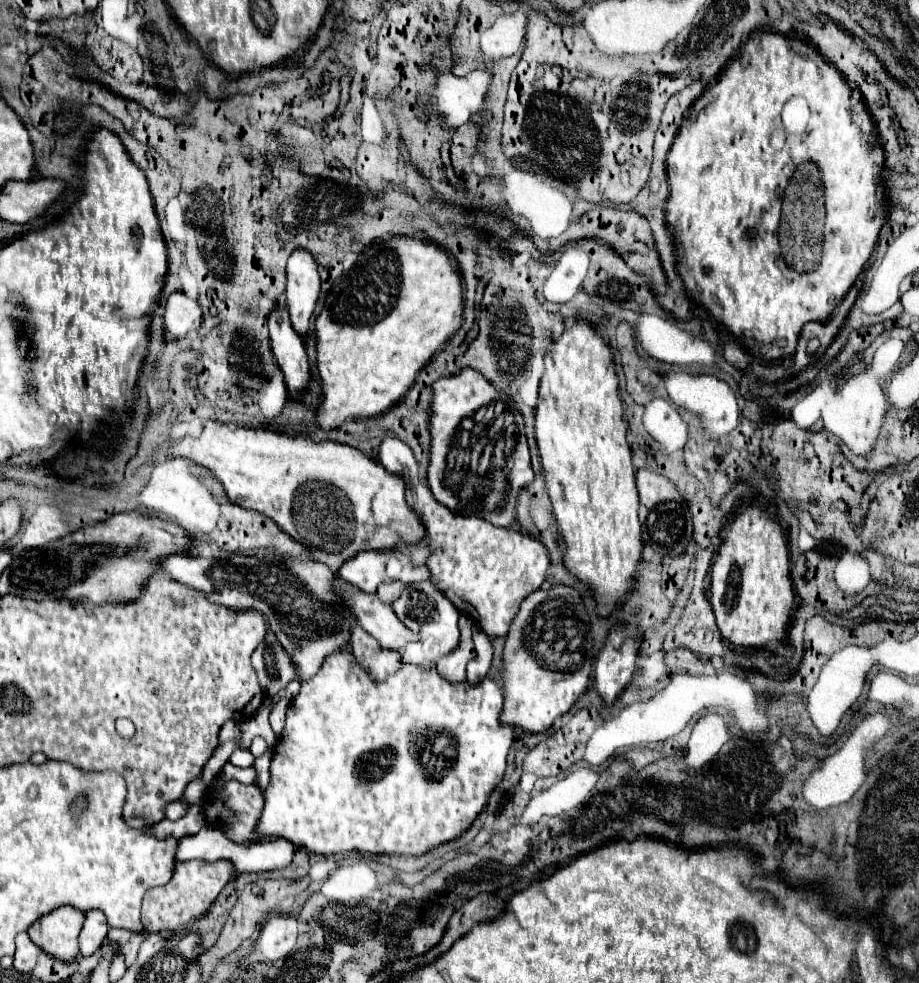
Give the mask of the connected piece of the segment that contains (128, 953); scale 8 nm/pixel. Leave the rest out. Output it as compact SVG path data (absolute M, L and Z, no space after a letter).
M110 928L108 940L118 946L118 954L122 954L126 964L130 966L136 960L136 952L138 952L140 942L144 940L144 934L136 934L136 932L120 930L120 928Z

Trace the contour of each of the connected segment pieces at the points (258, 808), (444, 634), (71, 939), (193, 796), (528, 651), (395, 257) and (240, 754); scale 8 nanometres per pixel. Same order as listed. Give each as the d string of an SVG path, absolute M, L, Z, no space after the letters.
M230 780L224 784L224 788L210 790L210 796L224 804L226 816L224 814L220 816L220 824L224 826L222 832L232 842L236 844L260 842L256 830L264 806L264 794L256 784L246 786L236 780Z
M428 580L408 584L400 598L392 602L394 614L400 618L400 622L410 628L414 634L420 634L420 640L410 644L406 648L404 660L412 664L422 664L422 666L432 666L436 664L438 658L450 654L458 642L460 642L460 630L458 630L458 610L452 602L448 602Z
M60 906L54 912L40 916L28 928L28 936L46 954L62 962L74 962L80 956L78 934L82 930L82 924L84 912L72 906Z
M196 778L192 784L188 784L186 786L186 790L184 790L184 798L186 798L186 802L190 802L190 804L202 804L204 802L204 796L206 796L206 784L204 784L204 780L202 778Z
M554 586L548 590L532 592L520 604L520 610L506 634L506 644L502 652L504 706L500 712L500 724L522 728L524 732L530 734L546 732L552 726L552 722L558 716L566 714L574 706L578 696L586 692L592 666L594 666L592 636L590 636L588 614L584 610L580 594L576 590L568 590L568 586Z
M390 236L382 242L376 242L368 246L354 264L352 270L348 270L344 276L340 276L336 290L332 290L326 298L326 304L322 312L316 318L316 332L318 332L318 370L322 378L322 406L316 412L316 420L320 428L332 430L332 426L340 426L340 422L348 418L376 418L388 406L394 406L412 386L416 374L420 368L428 364L428 360L442 348L442 344L460 328L460 314L462 314L462 286L460 286L460 274L456 274L456 266L452 266L452 258L448 258L448 252L432 242L412 238L412 236Z
M234 750L234 754L230 756L230 764L238 768L248 768L254 764L254 756L250 754L250 750Z

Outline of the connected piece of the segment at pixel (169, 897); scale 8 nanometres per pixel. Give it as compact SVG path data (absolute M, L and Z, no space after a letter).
M202 860L176 862L172 880L144 894L142 922L146 926L146 934L152 934L152 932L166 934L166 932L184 930L194 918L200 918L210 910L212 902L218 898L218 894L230 880L232 880L232 872L230 872L230 864L226 862L216 862L216 864L204 864Z

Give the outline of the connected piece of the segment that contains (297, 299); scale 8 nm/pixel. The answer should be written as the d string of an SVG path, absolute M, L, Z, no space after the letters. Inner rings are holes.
M306 250L292 252L286 266L286 308L300 336L310 332L310 318L320 296L320 274L316 260Z

